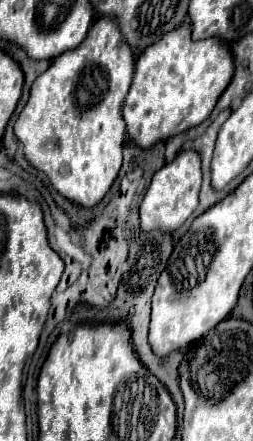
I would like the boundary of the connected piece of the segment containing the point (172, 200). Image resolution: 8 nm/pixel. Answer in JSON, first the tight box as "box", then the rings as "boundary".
{"box":[139,151,201,231],"boundary":[[[181,151],[171,163],[165,163],[151,179],[151,185],[141,201],[139,209],[139,225],[141,231],[177,231],[187,217],[195,211],[199,203],[199,187],[201,187],[201,157],[197,151]]]}

